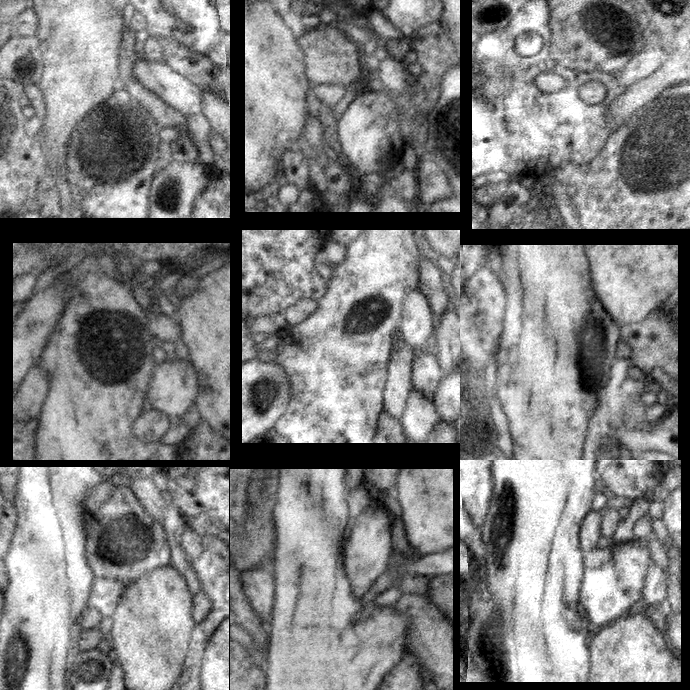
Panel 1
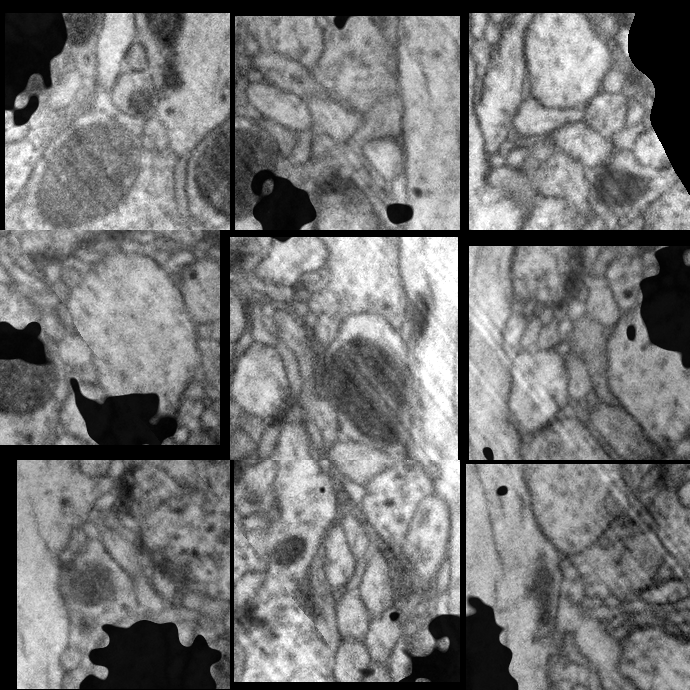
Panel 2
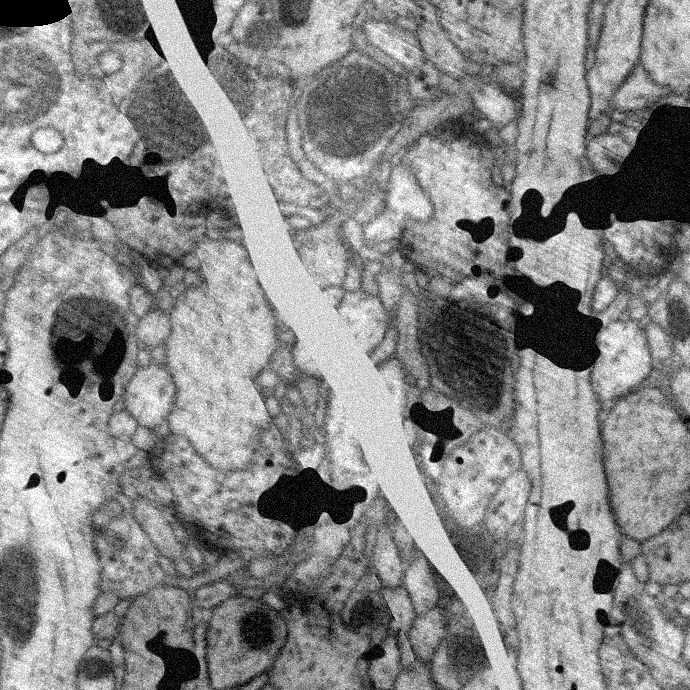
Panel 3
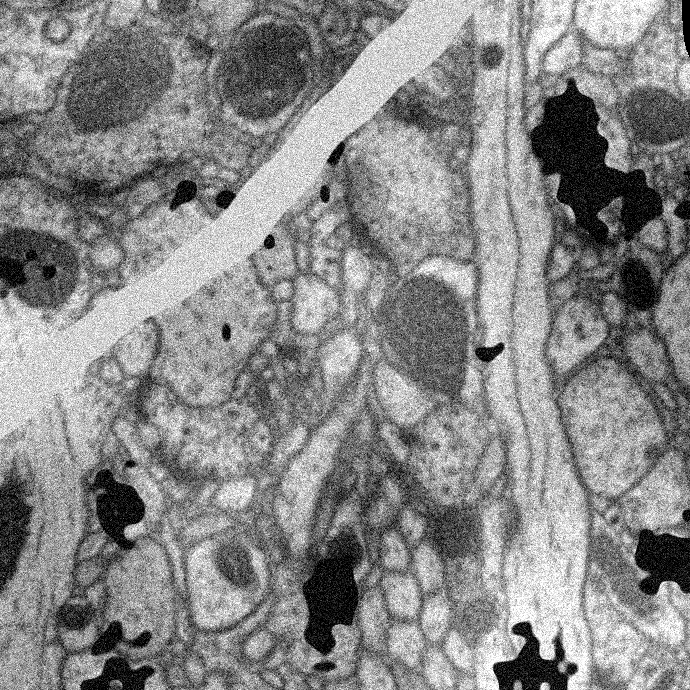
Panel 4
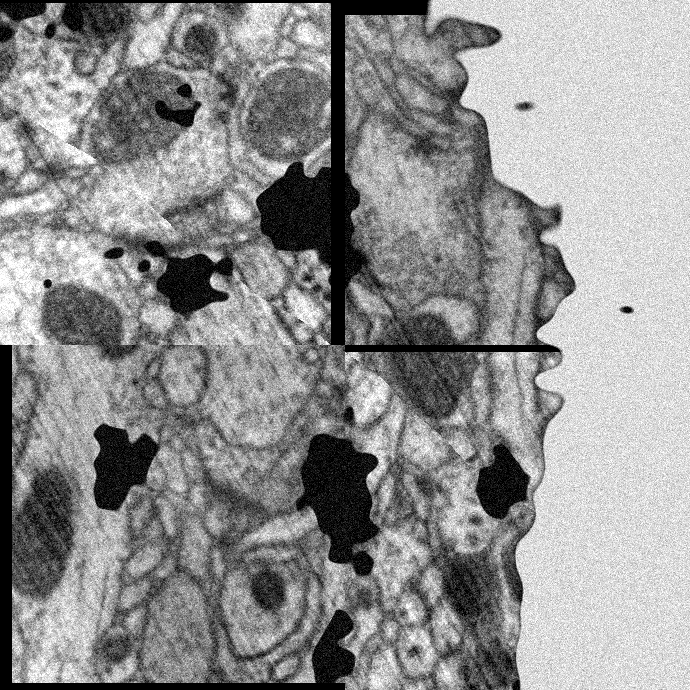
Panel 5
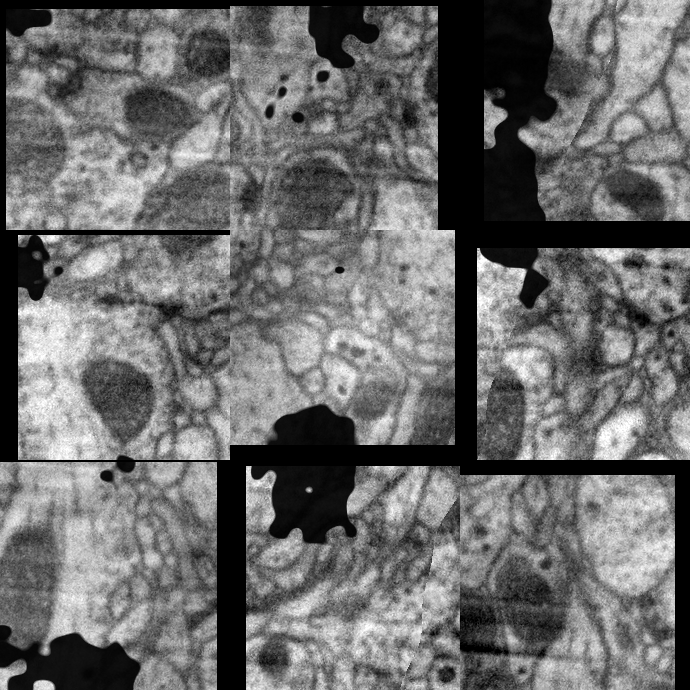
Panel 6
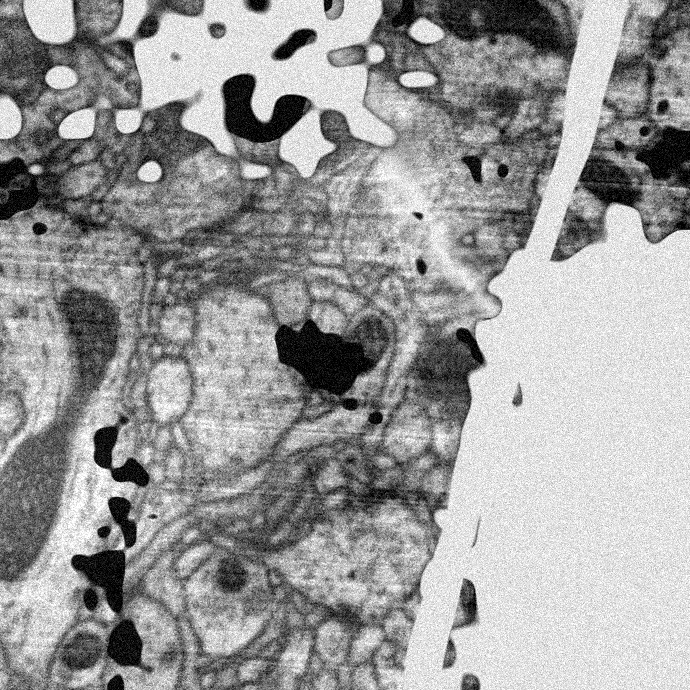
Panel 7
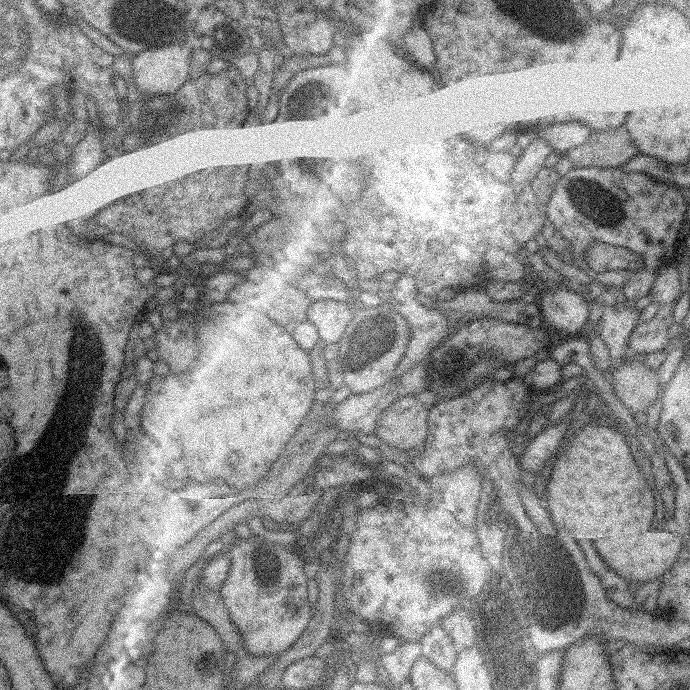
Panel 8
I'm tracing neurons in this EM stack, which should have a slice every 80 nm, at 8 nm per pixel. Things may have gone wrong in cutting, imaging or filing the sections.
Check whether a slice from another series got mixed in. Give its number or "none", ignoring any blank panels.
none

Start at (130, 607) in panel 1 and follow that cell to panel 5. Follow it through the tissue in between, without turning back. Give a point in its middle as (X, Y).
(178, 648)

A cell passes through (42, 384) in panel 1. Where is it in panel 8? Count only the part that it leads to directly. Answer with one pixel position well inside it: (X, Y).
(0, 444)

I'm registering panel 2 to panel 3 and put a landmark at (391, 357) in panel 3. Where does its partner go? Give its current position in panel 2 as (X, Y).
(293, 406)

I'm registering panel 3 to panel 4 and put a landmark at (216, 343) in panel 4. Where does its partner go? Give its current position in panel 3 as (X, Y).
(238, 408)

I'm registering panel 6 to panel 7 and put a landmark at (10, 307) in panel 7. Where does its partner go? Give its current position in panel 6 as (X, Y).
(38, 385)

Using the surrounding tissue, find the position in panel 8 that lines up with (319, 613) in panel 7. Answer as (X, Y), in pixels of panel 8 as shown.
(359, 621)

